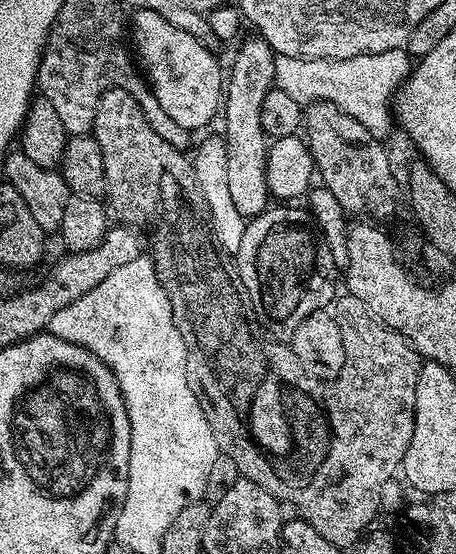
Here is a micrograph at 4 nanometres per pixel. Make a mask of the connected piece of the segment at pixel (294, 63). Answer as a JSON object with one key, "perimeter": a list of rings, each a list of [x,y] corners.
{"perimeter":[[[405,48],[383,50],[379,54],[355,54],[353,58],[295,58],[275,55],[275,66],[289,75],[287,87],[291,98],[302,106],[326,100],[349,115],[350,120],[363,122],[372,136],[385,138],[395,128],[392,103],[397,89],[411,71],[411,57]]]}

